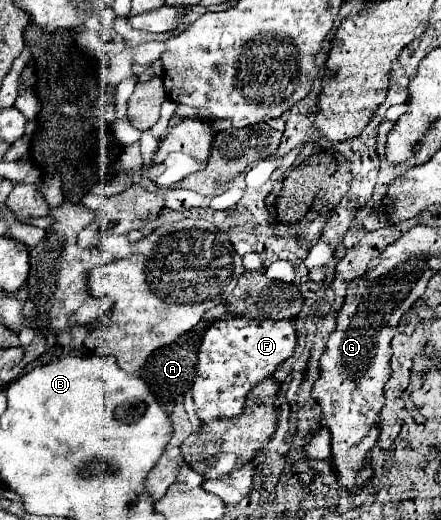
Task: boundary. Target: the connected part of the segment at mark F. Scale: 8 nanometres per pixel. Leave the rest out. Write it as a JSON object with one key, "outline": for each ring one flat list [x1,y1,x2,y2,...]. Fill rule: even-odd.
{"outline":[[233,316,215,320,201,342,193,378,193,404,201,422,239,416,247,394,265,378,273,376,297,346,297,330,291,320,255,320]]}

